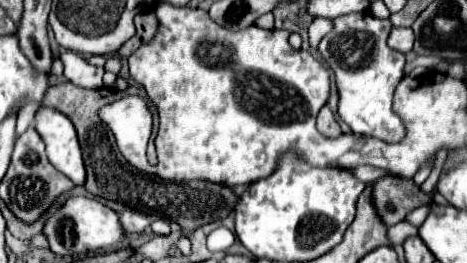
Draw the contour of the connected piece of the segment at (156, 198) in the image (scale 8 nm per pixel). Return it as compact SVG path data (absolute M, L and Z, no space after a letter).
M62 82L56 86L50 86L44 98L44 106L52 106L66 114L72 124L76 126L78 140L82 146L84 154L84 166L86 166L86 190L94 196L122 202L128 208L140 210L144 214L154 214L154 216L164 216L168 210L168 220L180 224L184 230L196 230L216 218L224 218L230 210L234 210L234 202L238 196L222 184L214 182L202 182L202 180L190 180L190 182L172 182L172 180L162 180L154 174L142 174L134 172L132 166L128 166L118 150L110 150L110 140L112 132L108 130L106 124L102 124L98 110L114 100L118 100L124 92L116 92L110 88L98 88L98 90L88 90L74 86L72 82Z

